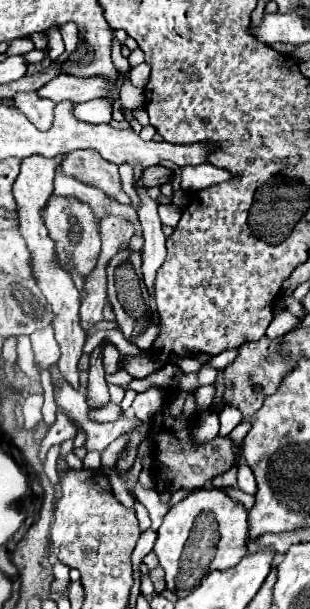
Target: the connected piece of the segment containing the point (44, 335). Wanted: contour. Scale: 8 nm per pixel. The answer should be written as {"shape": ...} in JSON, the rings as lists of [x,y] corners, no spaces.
{"shape":[[[41,328],[31,334],[31,344],[35,350],[37,368],[47,368],[59,360],[59,344],[51,332],[51,328]]]}

